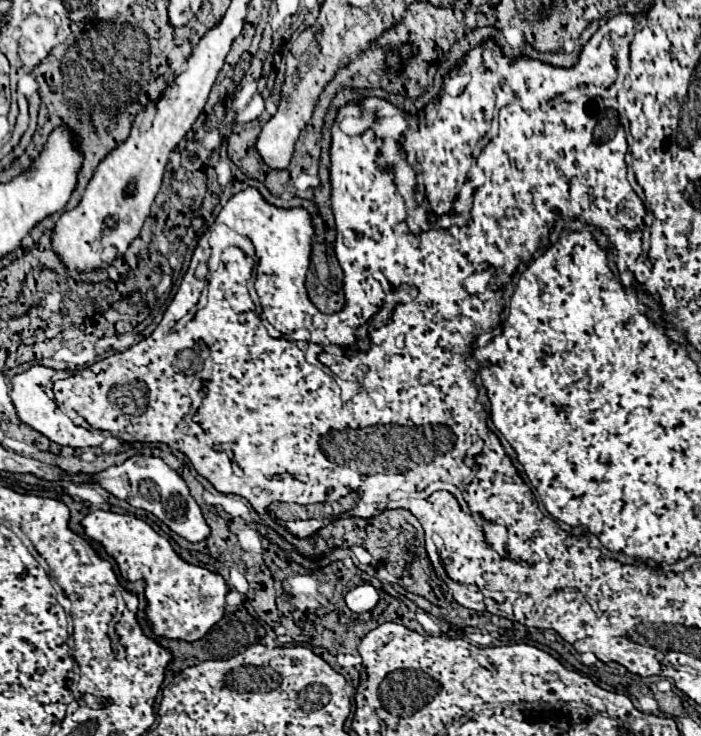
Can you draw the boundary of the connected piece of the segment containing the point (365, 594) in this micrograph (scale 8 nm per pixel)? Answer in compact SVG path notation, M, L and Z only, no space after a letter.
M363 584L363 586L357 586L357 588L349 590L347 596L345 596L345 602L347 602L351 612L363 614L363 612L369 612L377 606L379 592L371 584Z

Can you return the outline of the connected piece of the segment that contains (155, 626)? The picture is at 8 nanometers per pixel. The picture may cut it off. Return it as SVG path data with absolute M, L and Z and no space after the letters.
M93 510L81 520L81 526L93 542L101 544L103 550L115 558L125 580L145 582L145 618L155 636L195 642L223 618L225 596L229 592L223 576L181 560L173 552L169 540L159 536L143 520L135 518L133 514Z

